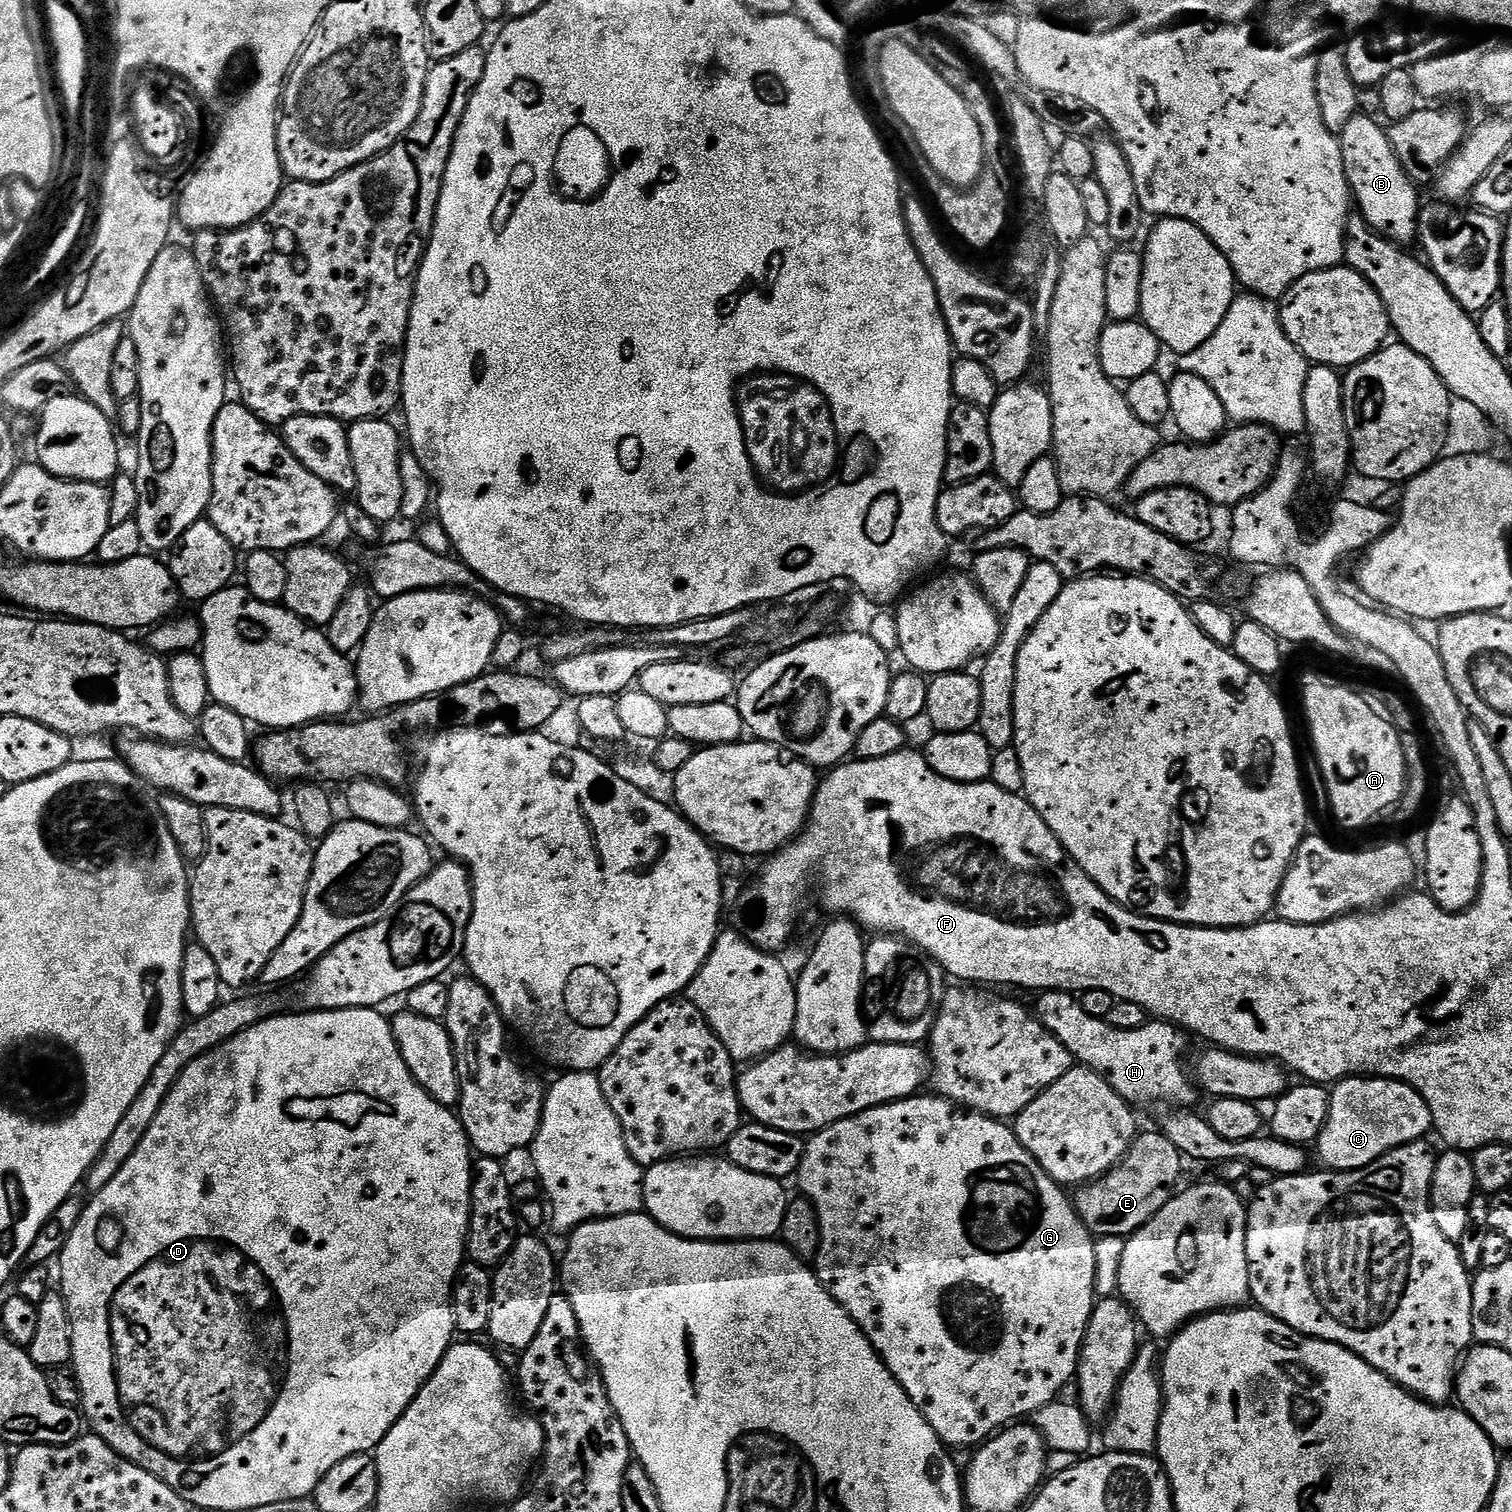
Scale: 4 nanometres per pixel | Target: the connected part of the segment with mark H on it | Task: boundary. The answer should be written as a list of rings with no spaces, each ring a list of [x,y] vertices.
[[[1044,990],[1039,993],[1036,1000],[1035,1015],[1046,1025],[1070,1050],[1073,1061],[1077,1065],[1089,1068],[1091,1072],[1097,1072],[1103,1080],[1108,1081],[1108,1085],[1123,1100],[1127,1100],[1133,1106],[1139,1104],[1168,1104],[1164,1106],[1192,1106],[1196,1100],[1197,1085],[1193,1077],[1184,1069],[1184,1064],[1180,1061],[1180,1055],[1188,1048],[1189,1037],[1183,1031],[1177,1029],[1176,1025],[1168,1023],[1167,1020],[1149,1019],[1148,1023],[1138,1026],[1138,1030],[1118,1030],[1118,1026],[1110,1026],[1107,1020],[1099,1020],[1086,1010],[1082,1010],[1079,999],[1073,993],[1061,992],[1059,990]]]

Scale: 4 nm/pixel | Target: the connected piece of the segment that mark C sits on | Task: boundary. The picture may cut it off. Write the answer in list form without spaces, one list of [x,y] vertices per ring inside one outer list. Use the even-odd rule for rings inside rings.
[[[1349,1076],[1337,1083],[1330,1092],[1332,1101],[1326,1118],[1326,1126],[1316,1139],[1314,1151],[1320,1155],[1325,1169],[1337,1172],[1353,1172],[1356,1168],[1370,1166],[1378,1158],[1382,1158],[1403,1144],[1413,1144],[1416,1140],[1424,1140],[1427,1132],[1433,1131],[1432,1112],[1427,1102],[1416,1093],[1409,1084],[1400,1080],[1385,1080],[1371,1076]]]

